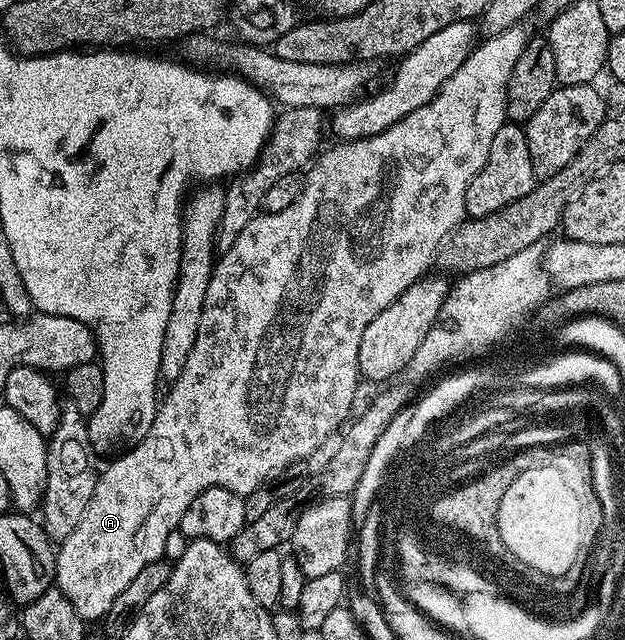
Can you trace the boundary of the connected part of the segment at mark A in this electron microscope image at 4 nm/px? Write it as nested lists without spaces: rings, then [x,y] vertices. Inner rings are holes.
[[[522,25],[509,27],[508,29],[504,29],[504,33],[489,35],[486,38],[483,38],[481,42],[475,46],[474,50],[470,52],[470,56],[464,61],[464,65],[460,65],[460,69],[456,69],[456,73],[452,73],[452,77],[448,77],[448,81],[444,81],[444,85],[436,93],[436,97],[432,97],[432,101],[428,105],[420,105],[420,109],[412,109],[412,113],[408,113],[408,117],[396,121],[396,125],[384,129],[384,133],[376,133],[372,137],[364,137],[363,139],[338,141],[335,142],[335,147],[328,148],[329,146],[327,146],[325,150],[317,156],[313,166],[305,172],[304,189],[300,193],[300,197],[296,201],[292,201],[292,205],[288,205],[288,209],[283,209],[281,213],[272,213],[271,215],[265,213],[258,214],[255,219],[248,221],[248,225],[244,225],[244,233],[240,233],[240,237],[236,237],[236,242],[232,244],[232,249],[221,252],[220,258],[214,264],[212,281],[208,281],[208,297],[204,297],[204,317],[200,317],[200,333],[196,333],[196,345],[192,345],[192,354],[188,357],[188,362],[184,367],[184,373],[182,373],[178,379],[173,380],[173,383],[169,386],[171,387],[170,392],[168,392],[167,395],[165,392],[164,398],[159,402],[158,412],[152,421],[152,429],[148,429],[144,441],[133,444],[133,446],[125,453],[119,454],[117,458],[110,461],[115,461],[115,463],[108,464],[106,471],[104,467],[104,470],[98,476],[98,484],[92,493],[92,501],[88,501],[88,509],[84,513],[84,517],[80,517],[80,525],[76,525],[76,529],[72,529],[72,533],[68,533],[68,537],[61,540],[60,546],[57,548],[54,561],[54,578],[56,580],[57,590],[62,591],[64,597],[68,597],[68,601],[72,601],[72,609],[76,609],[76,613],[83,621],[98,619],[101,615],[102,618],[109,616],[112,601],[116,601],[116,597],[120,597],[120,593],[124,593],[124,589],[128,589],[132,577],[136,577],[136,573],[140,573],[140,569],[144,569],[144,565],[159,562],[159,560],[163,558],[164,541],[168,541],[168,533],[178,530],[180,517],[184,517],[184,512],[188,510],[188,505],[192,505],[192,501],[196,501],[196,497],[200,497],[200,493],[204,493],[204,489],[219,487],[220,489],[228,489],[232,493],[236,493],[243,497],[248,496],[254,492],[260,484],[266,482],[267,479],[275,479],[275,477],[281,475],[286,468],[293,467],[306,461],[325,438],[335,434],[335,432],[351,418],[351,413],[349,411],[351,408],[351,400],[353,393],[356,390],[356,385],[360,380],[358,373],[358,366],[360,365],[360,337],[364,337],[364,329],[368,329],[368,325],[372,325],[372,317],[384,313],[384,309],[388,309],[388,305],[392,305],[392,301],[396,301],[396,297],[400,297],[400,293],[404,293],[404,289],[411,287],[417,279],[423,278],[423,276],[429,272],[426,271],[429,267],[433,268],[435,266],[438,258],[438,250],[442,247],[443,239],[445,239],[450,232],[457,229],[467,218],[466,206],[464,205],[464,193],[468,189],[472,177],[476,177],[476,173],[480,173],[484,161],[488,161],[488,149],[492,149],[492,137],[496,137],[497,131],[508,122],[506,117],[506,90],[508,89],[508,81],[512,74],[512,69],[515,68],[516,61],[519,60],[520,53],[524,51],[528,40],[528,33],[526,33],[523,27],[524,26]]]

